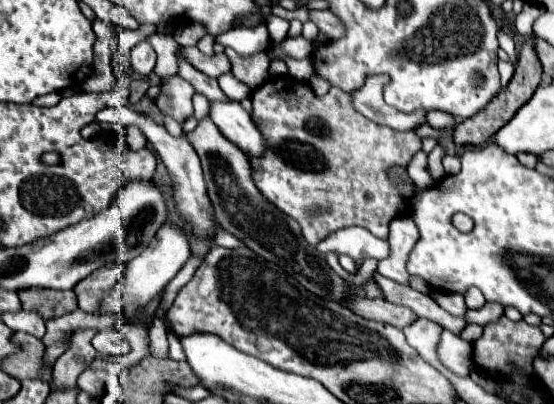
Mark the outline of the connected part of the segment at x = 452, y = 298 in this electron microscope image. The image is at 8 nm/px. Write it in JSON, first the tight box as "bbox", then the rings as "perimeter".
{"bbox":[429,291,467,317],"perimeter":[[[431,291],[429,295],[433,295],[435,301],[439,303],[439,307],[449,311],[451,315],[457,315],[457,317],[467,315],[467,305],[465,305],[463,295],[459,295],[459,293],[437,293],[437,291]]]}

